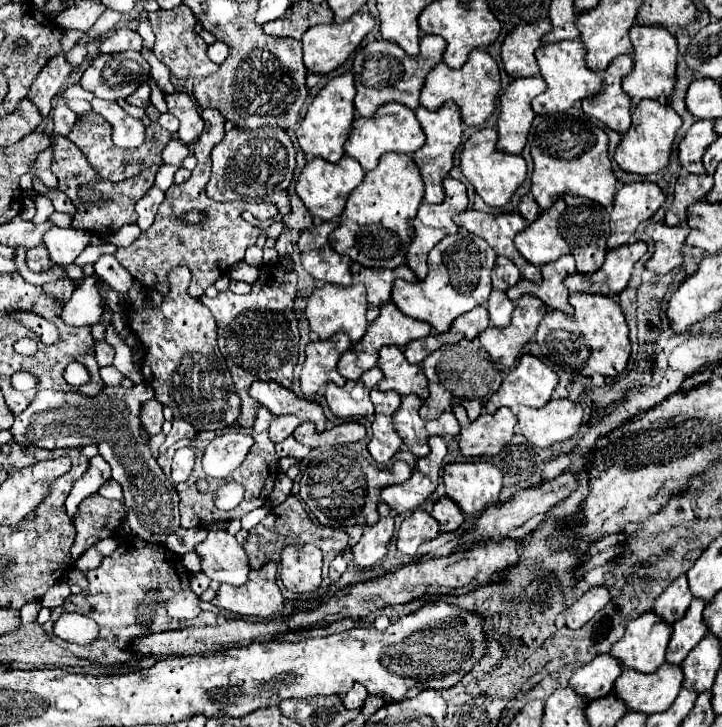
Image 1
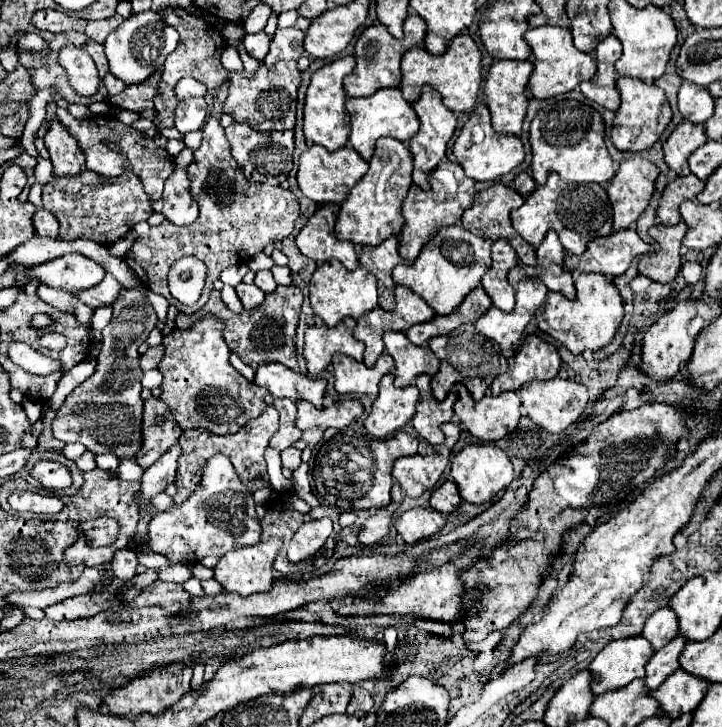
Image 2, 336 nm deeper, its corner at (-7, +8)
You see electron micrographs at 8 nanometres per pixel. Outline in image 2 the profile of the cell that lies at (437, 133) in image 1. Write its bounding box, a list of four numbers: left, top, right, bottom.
[409,85,457,189]

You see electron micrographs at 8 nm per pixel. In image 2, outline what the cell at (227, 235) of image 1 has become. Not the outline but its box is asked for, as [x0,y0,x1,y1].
[125,115,299,303]

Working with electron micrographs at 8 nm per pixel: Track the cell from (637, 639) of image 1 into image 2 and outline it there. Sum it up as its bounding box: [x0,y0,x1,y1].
[589,635,653,695]

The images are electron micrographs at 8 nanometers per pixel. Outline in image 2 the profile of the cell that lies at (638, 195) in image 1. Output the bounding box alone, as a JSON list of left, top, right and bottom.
[607,157,659,231]

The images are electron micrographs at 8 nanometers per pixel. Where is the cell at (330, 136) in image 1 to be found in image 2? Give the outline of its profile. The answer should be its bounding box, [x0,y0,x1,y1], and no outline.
[305,57,355,151]

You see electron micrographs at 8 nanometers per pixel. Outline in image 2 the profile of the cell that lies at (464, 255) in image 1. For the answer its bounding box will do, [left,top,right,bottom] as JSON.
[393,225,491,315]

